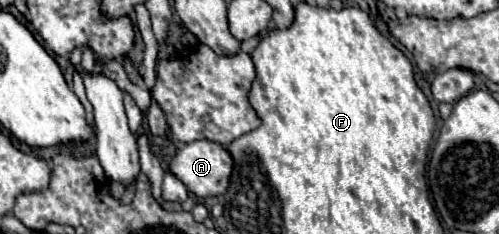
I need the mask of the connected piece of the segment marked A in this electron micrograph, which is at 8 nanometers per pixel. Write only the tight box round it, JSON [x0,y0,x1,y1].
[170,139,234,197]

